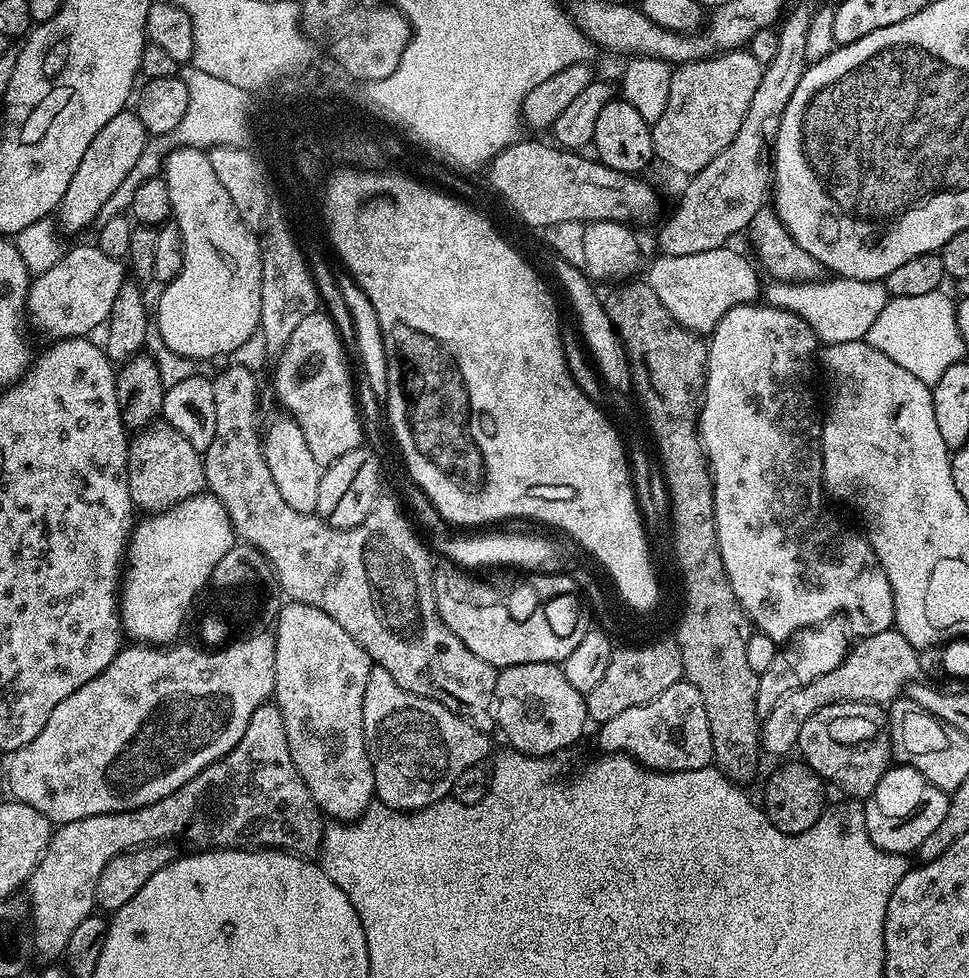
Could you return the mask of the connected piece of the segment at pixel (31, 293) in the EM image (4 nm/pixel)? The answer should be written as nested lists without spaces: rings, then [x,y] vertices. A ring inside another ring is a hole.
[[[95,243],[80,244],[63,253],[62,258],[46,274],[35,277],[28,285],[26,316],[48,338],[87,337],[96,327],[107,325],[114,298],[126,283],[124,260],[115,260],[104,254]]]

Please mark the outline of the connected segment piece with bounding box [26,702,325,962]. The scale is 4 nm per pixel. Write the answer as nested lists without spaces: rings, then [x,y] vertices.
[[[272,702],[264,704],[256,711],[255,718],[246,728],[246,734],[235,751],[224,756],[219,764],[212,765],[190,782],[186,782],[186,786],[182,786],[180,791],[133,812],[82,818],[69,824],[61,824],[53,831],[48,851],[30,874],[26,885],[26,904],[30,909],[30,939],[35,955],[41,956],[44,962],[55,961],[52,960],[55,956],[56,959],[63,957],[66,942],[70,942],[70,934],[74,934],[78,922],[93,915],[98,878],[102,870],[106,870],[106,862],[110,862],[110,858],[118,854],[157,842],[185,840],[186,843],[193,844],[191,847],[196,850],[249,848],[289,852],[291,856],[312,858],[319,853],[324,842],[325,825],[320,824],[320,820],[322,821],[322,813],[290,758],[286,726],[280,709]]]

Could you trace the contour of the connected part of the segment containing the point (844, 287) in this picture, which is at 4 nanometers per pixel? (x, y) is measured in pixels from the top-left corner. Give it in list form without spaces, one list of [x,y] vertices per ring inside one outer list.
[[[835,277],[828,280],[797,281],[799,288],[820,288],[820,300],[808,300],[808,317],[817,339],[825,345],[863,341],[872,331],[878,316],[888,304],[890,292],[879,281],[865,281]]]

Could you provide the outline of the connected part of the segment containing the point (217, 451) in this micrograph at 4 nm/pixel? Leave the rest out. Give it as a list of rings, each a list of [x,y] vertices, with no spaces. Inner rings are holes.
[[[233,363],[231,367],[212,380],[218,423],[214,425],[214,442],[210,442],[203,457],[207,491],[222,502],[237,537],[261,552],[257,553],[276,575],[285,593],[280,592],[291,603],[309,604],[330,614],[366,650],[373,665],[385,668],[404,692],[425,698],[435,693],[453,712],[470,714],[473,721],[480,722],[484,712],[491,713],[496,706],[497,669],[466,650],[464,643],[444,627],[436,605],[438,584],[434,572],[432,576],[433,557],[425,541],[416,537],[418,532],[412,520],[399,508],[400,513],[395,502],[388,498],[381,499],[367,523],[347,530],[332,528],[319,515],[290,510],[282,494],[278,494],[278,486],[274,486],[274,478],[264,461],[262,432],[258,424],[256,428],[257,377],[241,364]]]

